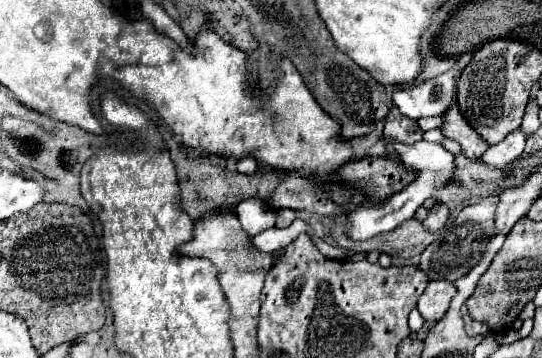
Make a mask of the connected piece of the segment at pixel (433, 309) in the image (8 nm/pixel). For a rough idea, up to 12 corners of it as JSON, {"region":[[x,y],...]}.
{"region":[[431,281],[419,297],[423,319],[439,321],[447,313],[457,287]]}

